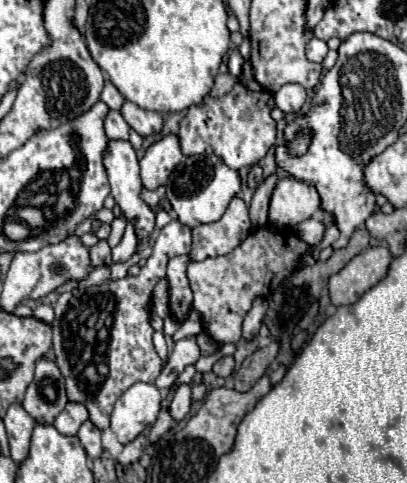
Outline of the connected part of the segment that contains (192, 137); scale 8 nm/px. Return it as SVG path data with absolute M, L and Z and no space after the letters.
M236 82L228 94L220 98L206 96L200 106L190 106L180 122L178 138L182 152L188 156L216 154L234 170L256 164L276 142L276 122L266 106L268 98L268 92L252 92Z

